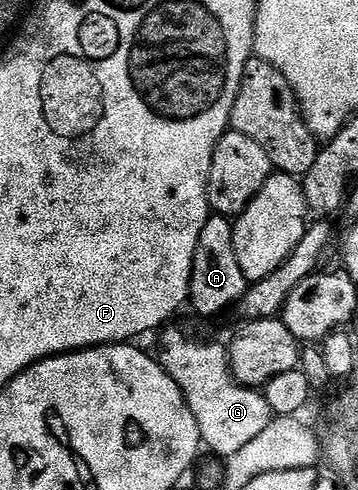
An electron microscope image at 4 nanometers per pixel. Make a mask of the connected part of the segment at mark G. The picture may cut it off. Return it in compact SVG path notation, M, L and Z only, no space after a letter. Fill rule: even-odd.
M176 325L162 328L157 358L159 364L177 381L177 389L185 397L193 417L197 417L197 429L204 448L212 456L228 457L240 452L249 441L255 440L273 418L269 401L265 401L262 390L243 387L231 372L231 357L226 346L219 343L202 343L186 335Z

